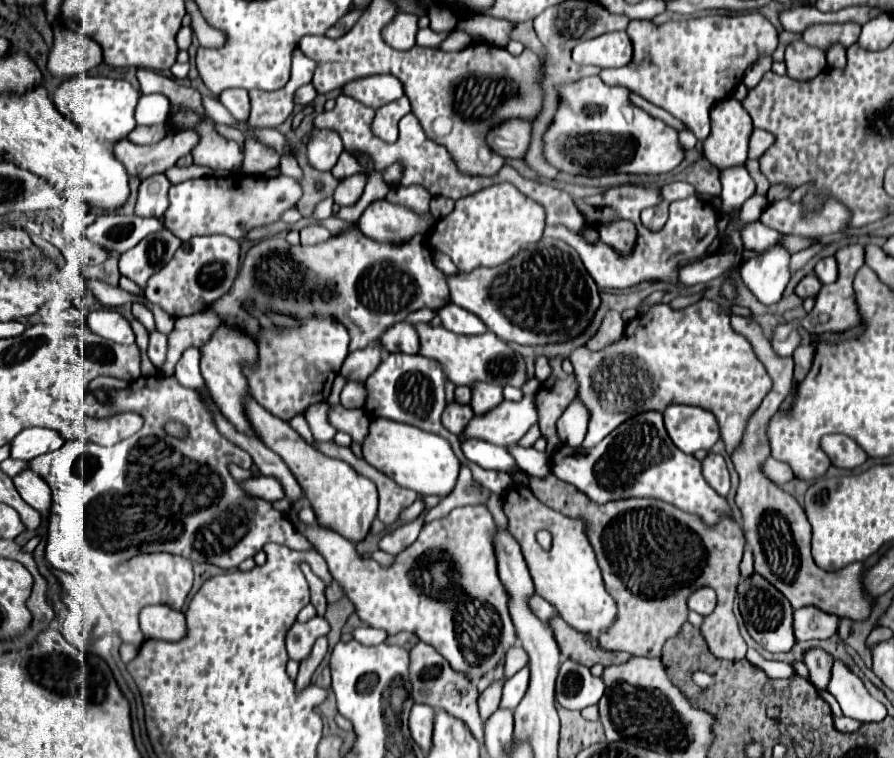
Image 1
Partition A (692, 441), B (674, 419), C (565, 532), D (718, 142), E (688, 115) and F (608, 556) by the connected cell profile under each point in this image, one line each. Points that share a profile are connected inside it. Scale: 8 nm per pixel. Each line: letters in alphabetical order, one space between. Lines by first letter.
A B
C
D
E
F

